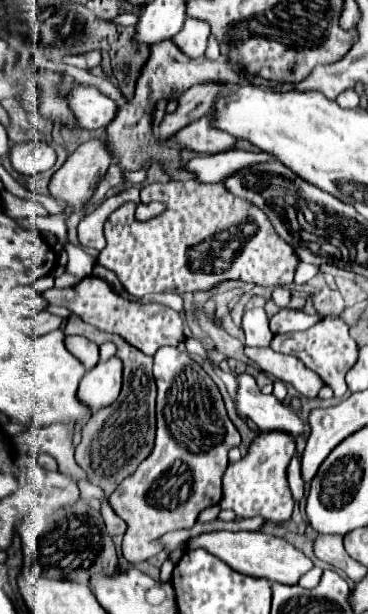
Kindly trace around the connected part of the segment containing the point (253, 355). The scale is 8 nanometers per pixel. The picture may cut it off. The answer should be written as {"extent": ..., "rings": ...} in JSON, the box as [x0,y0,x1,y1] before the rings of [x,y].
{"extent":[245,347,323,399],"rings":[[[245,347],[245,353],[251,361],[255,361],[271,377],[281,379],[285,383],[291,383],[305,397],[311,397],[311,399],[317,397],[319,387],[323,385],[323,381],[317,373],[307,369],[297,357],[277,353],[269,347],[261,347],[261,349]]]}

